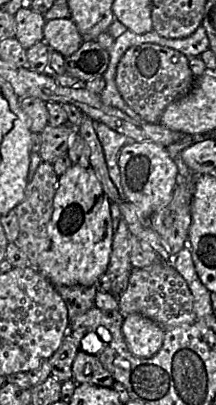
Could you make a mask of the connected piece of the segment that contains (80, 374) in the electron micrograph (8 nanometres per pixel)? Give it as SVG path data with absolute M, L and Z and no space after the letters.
M81 350L77 351L72 364L72 379L77 384L87 383L110 388L116 382L97 357Z

